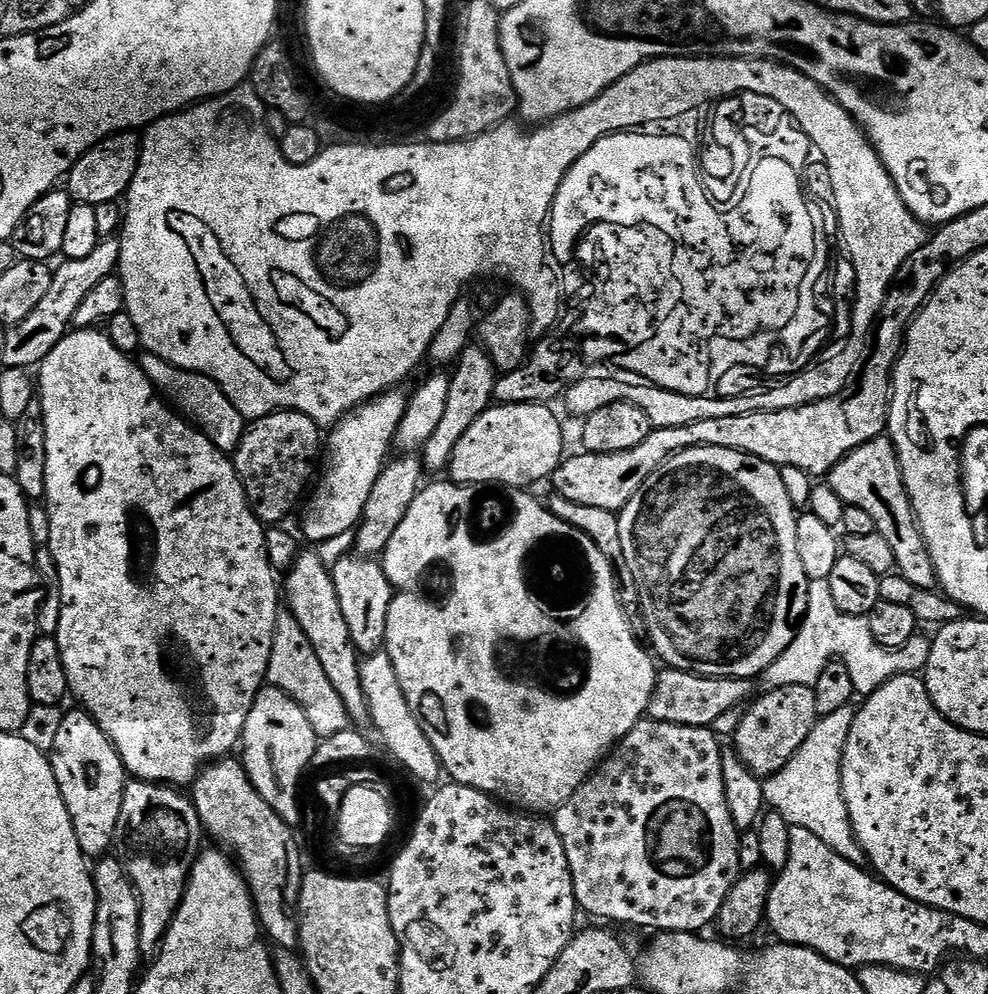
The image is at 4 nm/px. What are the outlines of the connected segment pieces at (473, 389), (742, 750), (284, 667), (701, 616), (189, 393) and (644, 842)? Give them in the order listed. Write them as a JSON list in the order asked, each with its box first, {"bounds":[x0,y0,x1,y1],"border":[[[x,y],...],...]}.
[{"bounds":[422,346,498,473],"border":[[[483,346],[465,348],[450,372],[450,394],[446,398],[446,410],[439,419],[434,434],[430,434],[430,438],[424,443],[422,449],[425,473],[443,473],[447,469],[450,458],[454,454],[454,446],[458,446],[462,434],[466,434],[466,430],[470,430],[470,426],[474,426],[474,422],[478,422],[482,413],[493,407],[492,395],[497,379],[498,373],[494,362],[489,358],[488,352]]]},{"bounds":[734,686,818,778],"border":[[[782,686],[763,694],[765,696],[760,701],[757,699],[747,709],[748,713],[745,711],[741,715],[740,725],[734,737],[734,749],[740,760],[759,778],[773,776],[778,770],[782,770],[782,766],[786,766],[786,762],[794,758],[802,742],[806,742],[818,719],[812,687]]]},{"bounds":[267,610,350,737],"border":[[[287,610],[281,611],[276,618],[267,683],[296,699],[306,718],[310,718],[310,726],[317,737],[333,736],[349,727],[350,721],[342,706],[342,698],[334,694],[334,686],[330,686],[330,678],[326,678],[322,670],[322,662],[318,662],[318,654],[314,654],[302,626],[298,626],[296,619]]]},{"bounds":[618,446,810,680],"border":[[[718,446],[687,448],[664,460],[662,466],[658,466],[658,470],[654,470],[654,474],[646,478],[638,494],[634,494],[634,498],[630,498],[630,502],[626,502],[626,506],[620,509],[618,515],[622,530],[622,554],[626,554],[626,566],[630,566],[630,574],[634,574],[638,611],[644,616],[648,627],[648,640],[654,652],[656,647],[655,655],[661,661],[664,659],[663,663],[667,667],[692,672],[696,676],[733,676],[752,680],[763,674],[783,654],[786,646],[794,642],[796,632],[806,614],[810,581],[798,558],[798,512],[783,486],[780,471],[775,464],[738,450],[726,450]]]},{"bounds":[138,352,246,453],"border":[[[153,352],[141,353],[138,363],[153,387],[160,392],[164,390],[163,395],[170,396],[178,404],[177,409],[187,419],[196,423],[197,428],[203,432],[204,436],[214,442],[220,452],[235,453],[241,438],[244,437],[246,421],[241,412],[230,402],[229,396],[212,378],[208,375],[202,375],[200,372],[184,371],[180,367],[166,362],[165,359],[158,358]]]},{"bounds":[554,718,741,933],"border":[[[645,718],[639,720],[625,734],[624,739],[604,757],[596,771],[584,781],[578,790],[562,805],[555,809],[554,823],[562,838],[562,846],[566,846],[566,862],[570,862],[570,874],[574,882],[574,894],[581,913],[589,912],[597,916],[597,921],[613,920],[616,924],[633,924],[636,928],[656,928],[662,932],[695,932],[703,933],[708,923],[715,921],[722,910],[722,902],[730,894],[738,877],[740,868],[741,833],[731,820],[731,812],[726,804],[726,786],[723,785],[721,758],[722,744],[711,727],[682,726]]]}]

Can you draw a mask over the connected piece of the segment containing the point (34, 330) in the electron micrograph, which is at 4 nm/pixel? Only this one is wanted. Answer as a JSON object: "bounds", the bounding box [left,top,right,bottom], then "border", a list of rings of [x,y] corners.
{"bounds":[2,238,120,369],"border":[[[116,238],[101,239],[100,245],[94,250],[94,254],[87,258],[77,260],[64,260],[61,268],[53,271],[50,290],[42,302],[30,313],[27,318],[22,318],[22,322],[11,325],[7,329],[6,350],[2,353],[4,368],[26,368],[35,369],[62,342],[62,338],[67,336],[72,328],[72,319],[78,306],[86,299],[86,294],[102,282],[102,278],[113,275],[117,271],[120,263],[120,241]]]}

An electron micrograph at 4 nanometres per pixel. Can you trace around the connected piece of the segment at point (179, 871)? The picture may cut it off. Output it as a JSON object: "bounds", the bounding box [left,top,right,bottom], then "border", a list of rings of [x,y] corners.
{"bounds":[116,780,204,956],"border":[[[137,780],[129,781],[124,787],[122,809],[116,830],[120,835],[120,843],[124,846],[124,865],[139,899],[139,946],[141,953],[146,956],[159,949],[169,926],[172,925],[187,888],[188,876],[201,851],[200,842],[204,839],[201,820],[191,797],[180,792],[183,791],[171,785]]]}

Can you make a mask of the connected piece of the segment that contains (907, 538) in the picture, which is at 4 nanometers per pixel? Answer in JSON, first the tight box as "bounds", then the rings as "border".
{"bounds":[826,435,938,589],"border":[[[887,435],[877,440],[866,442],[850,452],[832,467],[826,477],[826,484],[845,506],[858,506],[858,510],[870,514],[876,532],[886,538],[890,550],[894,550],[895,571],[906,582],[914,582],[914,586],[935,589],[938,581],[934,562],[930,558],[930,550],[926,546],[920,526],[916,523],[916,513],[904,485],[904,475],[900,469],[900,459],[896,456],[896,448]]]}

